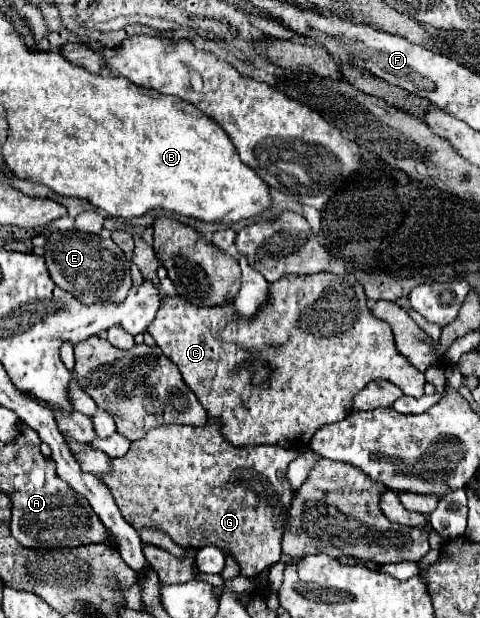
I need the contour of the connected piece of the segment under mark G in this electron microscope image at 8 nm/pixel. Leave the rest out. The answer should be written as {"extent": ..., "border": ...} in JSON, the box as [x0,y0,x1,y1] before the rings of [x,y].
{"extent":[104,420,298,578],"border":[[[212,420],[202,428],[180,424],[158,426],[144,438],[132,442],[124,456],[114,458],[112,466],[116,466],[116,474],[104,484],[110,488],[124,520],[134,526],[134,530],[160,530],[182,548],[200,550],[204,546],[216,546],[224,556],[232,556],[238,562],[240,576],[256,578],[280,560],[284,522],[294,498],[286,468],[296,456],[298,450],[282,446],[234,448],[220,436],[220,426]]]}

